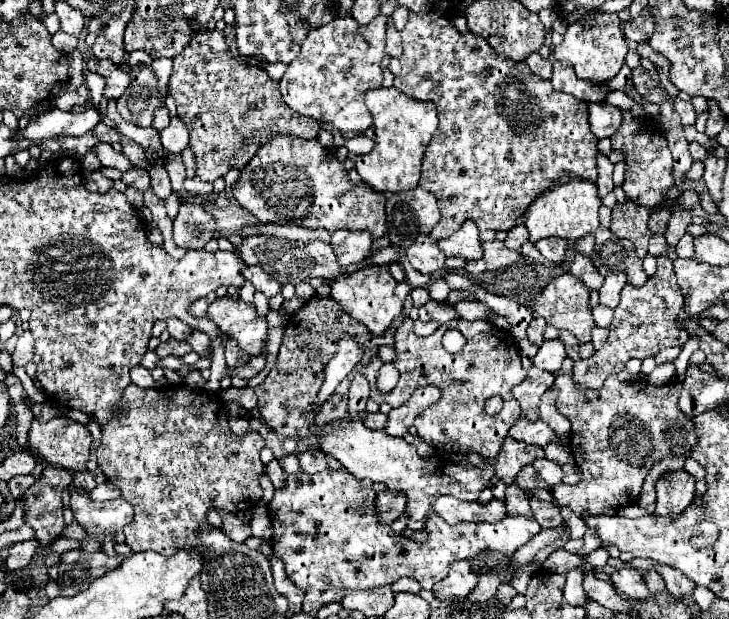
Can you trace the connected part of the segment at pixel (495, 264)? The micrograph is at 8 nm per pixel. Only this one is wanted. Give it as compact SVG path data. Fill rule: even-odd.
M496 240L496 242L488 242L482 244L484 248L484 258L476 260L476 262L466 262L466 270L472 276L478 276L482 272L498 272L498 270L506 270L510 264L518 262L518 252L510 250L504 246L504 242Z

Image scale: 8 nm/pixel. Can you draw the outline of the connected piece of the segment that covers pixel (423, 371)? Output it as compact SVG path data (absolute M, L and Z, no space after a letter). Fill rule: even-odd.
M404 320L404 324L396 330L396 358L394 358L394 368L400 372L400 382L390 394L380 394L376 388L376 372L384 364L380 356L374 356L366 368L362 368L362 374L368 378L372 394L370 398L376 400L378 404L386 402L392 408L402 406L410 394L420 388L420 386L438 386L442 390L442 398L434 404L428 406L418 418L414 418L414 426L418 430L418 436L446 452L476 452L486 460L494 460L502 448L504 438L508 436L510 426L520 418L520 406L512 398L512 388L526 380L526 370L520 364L520 352L514 336L508 330L500 330L494 324L486 320L452 320L448 324L442 324L434 334L428 338L420 338L412 330L412 320ZM448 328L456 328L464 334L466 346L458 354L450 354L442 348L442 334ZM490 396L502 396L504 408L502 414L498 416L486 416L484 414L484 402Z

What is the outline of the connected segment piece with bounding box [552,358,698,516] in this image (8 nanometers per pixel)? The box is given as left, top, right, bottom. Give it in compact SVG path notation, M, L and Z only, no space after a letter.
M566 358L556 372L552 388L558 390L558 412L572 424L570 448L584 476L578 484L557 484L552 488L552 495L560 506L570 506L574 514L590 512L596 516L614 516L622 504L638 500L642 484L656 462L666 456L688 456L698 442L692 420L678 408L682 380L664 386L646 382L644 388L640 382L620 382L616 376L608 376L602 390L584 392L574 384L572 360Z

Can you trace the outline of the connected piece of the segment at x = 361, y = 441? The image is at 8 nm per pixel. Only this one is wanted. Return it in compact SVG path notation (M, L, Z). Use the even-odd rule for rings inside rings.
M340 422L340 424L332 424L332 430L328 434L324 434L322 430L314 430L322 442L322 450L330 456L334 456L342 466L348 468L350 474L354 474L356 478L364 480L372 480L372 482L384 482L386 488L390 492L396 494L404 494L406 496L406 514L412 520L424 520L428 508L432 506L432 502L442 496L442 494L450 494L458 500L466 500L466 502L478 502L478 494L488 486L488 482L494 476L494 466L490 462L482 464L482 466L458 466L446 458L420 458L416 454L416 446L408 444L404 438L394 438L384 434L382 430L370 430L366 428L362 422Z

